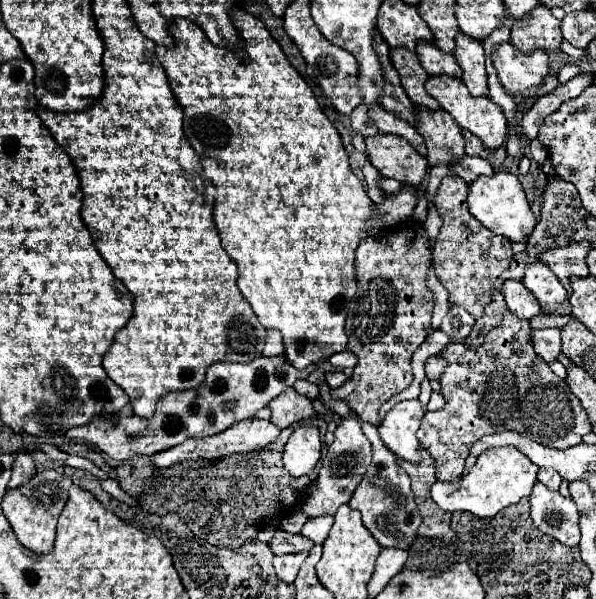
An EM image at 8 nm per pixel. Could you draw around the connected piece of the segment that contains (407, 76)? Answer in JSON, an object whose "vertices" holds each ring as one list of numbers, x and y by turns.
{"vertices":[[394,47,394,49,390,49,390,59,392,59,394,69,400,75,402,87,404,87,406,95,410,97,410,101,416,105,426,105,430,109,440,109,438,101,432,99,424,89,424,81,428,79,428,73,418,63,416,53,406,47]]}

